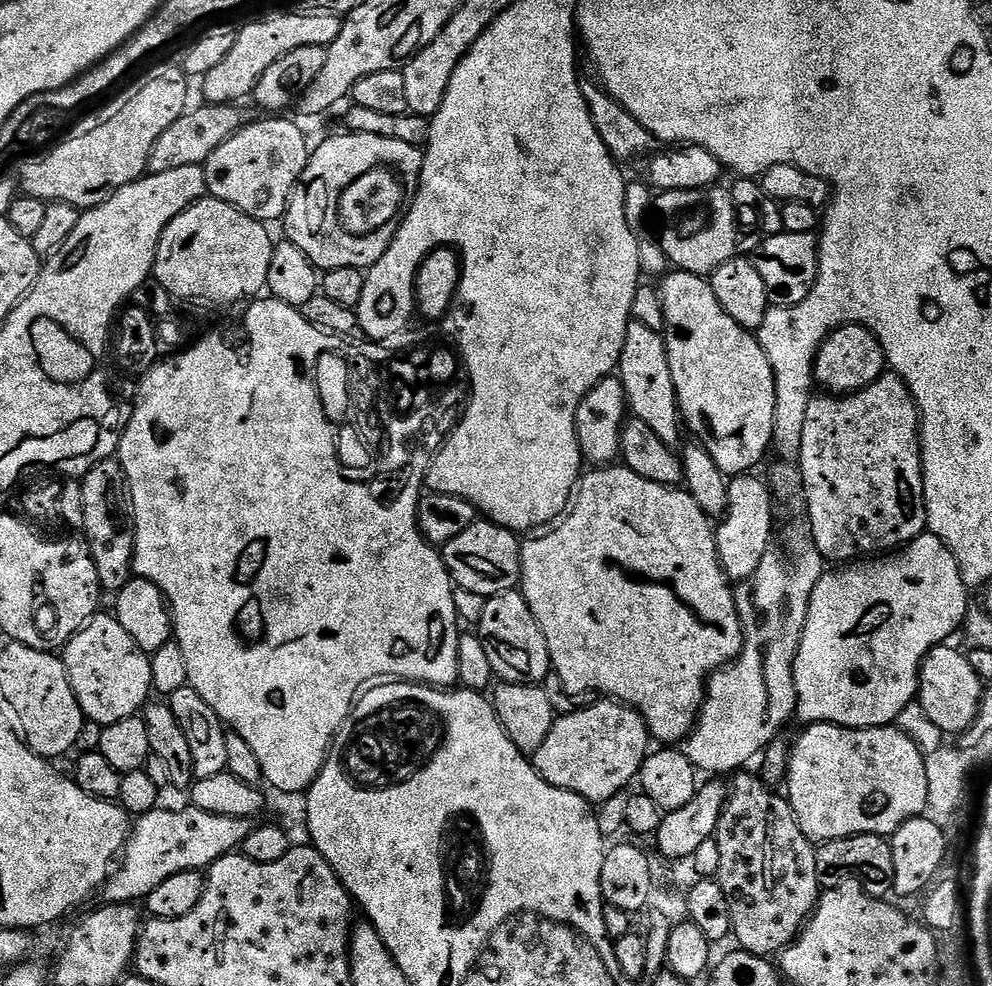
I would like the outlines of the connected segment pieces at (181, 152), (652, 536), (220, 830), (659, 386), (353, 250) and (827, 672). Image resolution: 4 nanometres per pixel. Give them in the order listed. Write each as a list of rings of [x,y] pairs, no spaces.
[[[201,103],[201,108],[193,107],[185,110],[178,118],[178,122],[173,122],[170,127],[163,132],[154,142],[154,150],[150,150],[148,159],[148,172],[151,174],[166,174],[166,170],[178,170],[178,166],[203,166],[222,142],[226,142],[232,135],[240,131],[242,119],[240,120],[239,107],[236,104],[210,104]]]
[[[596,466],[588,471],[581,475],[566,515],[548,530],[553,532],[545,531],[540,534],[545,536],[540,536],[537,540],[525,539],[521,543],[519,591],[524,593],[530,606],[530,614],[534,614],[546,638],[546,650],[552,663],[551,671],[562,678],[562,686],[568,692],[600,692],[596,694],[628,705],[642,717],[653,741],[661,740],[661,745],[676,746],[688,739],[689,732],[696,725],[696,719],[700,717],[709,676],[725,664],[732,663],[744,645],[744,631],[736,609],[734,588],[716,553],[716,530],[702,506],[698,506],[698,502],[694,502],[694,498],[690,498],[683,487],[667,488],[658,482],[650,482],[642,478],[642,474],[634,474],[634,470],[623,466]]]
[[[157,806],[153,812],[135,817],[118,867],[109,875],[102,889],[103,899],[107,903],[132,904],[136,900],[143,901],[174,874],[207,870],[218,858],[235,853],[254,827],[251,819],[226,818],[191,806],[185,806],[181,812],[171,812],[164,807]]]
[[[631,323],[626,330],[626,342],[622,346],[618,379],[624,388],[626,408],[635,419],[646,422],[662,442],[676,446],[681,443],[682,417],[680,403],[676,400],[674,378],[670,374],[668,348],[661,333],[649,330],[647,326]]]
[[[343,134],[315,145],[308,157],[306,170],[292,192],[288,210],[282,217],[287,239],[291,240],[318,270],[329,272],[342,266],[367,270],[386,254],[400,225],[402,213],[420,183],[423,151],[394,138],[378,138],[374,134]]]
[[[921,534],[915,540],[903,545],[899,550],[889,551],[887,554],[876,554],[871,558],[860,558],[855,562],[836,566],[833,570],[825,571],[820,581],[814,586],[810,594],[810,602],[806,610],[806,626],[802,630],[800,645],[794,658],[792,677],[796,691],[795,719],[801,720],[801,725],[809,724],[837,724],[840,728],[887,728],[899,721],[902,710],[917,699],[920,691],[920,665],[931,648],[941,647],[947,636],[952,636],[968,619],[970,605],[968,605],[969,585],[965,584],[962,574],[958,570],[958,562],[954,562],[954,554],[931,534]]]

